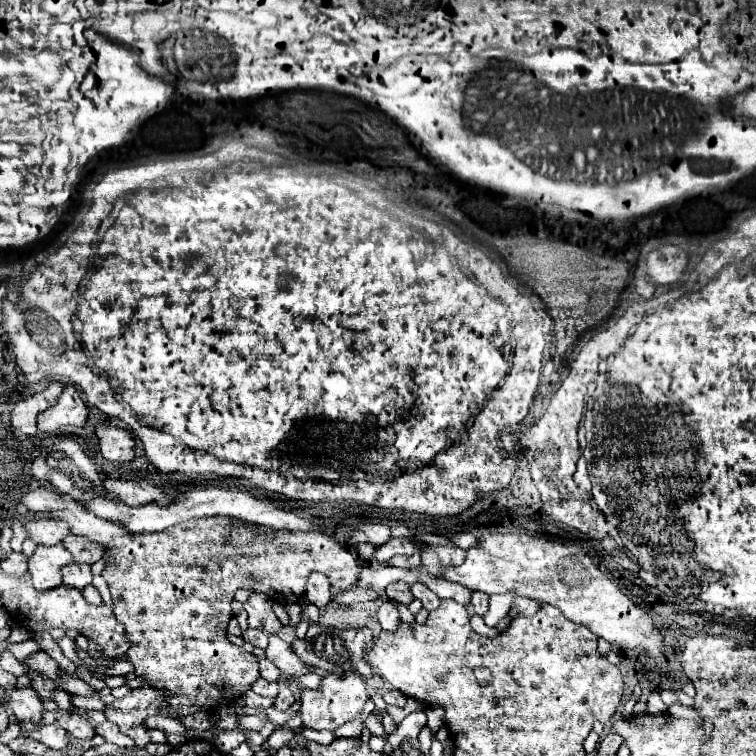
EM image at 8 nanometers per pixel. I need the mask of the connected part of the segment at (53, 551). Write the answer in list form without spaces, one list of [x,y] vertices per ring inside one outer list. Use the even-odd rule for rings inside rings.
[[[62,544],[56,546],[38,546],[28,560],[28,572],[32,576],[36,590],[50,590],[62,584],[60,568],[72,564],[70,552]]]

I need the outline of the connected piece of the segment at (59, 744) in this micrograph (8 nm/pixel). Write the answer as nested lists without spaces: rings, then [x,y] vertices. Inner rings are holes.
[[[42,724],[32,732],[26,732],[30,738],[46,744],[48,748],[64,748],[68,744],[68,732],[64,728],[58,728],[54,724]]]

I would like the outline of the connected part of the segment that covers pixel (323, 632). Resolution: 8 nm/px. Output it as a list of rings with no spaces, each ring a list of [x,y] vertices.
[[[310,622],[306,640],[296,638],[292,648],[308,666],[326,672],[344,672],[348,658],[362,658],[368,642],[372,642],[372,632],[368,628],[338,630]]]

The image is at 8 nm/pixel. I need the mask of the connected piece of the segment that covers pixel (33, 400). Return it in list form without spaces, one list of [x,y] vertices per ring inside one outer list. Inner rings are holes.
[[[50,382],[46,390],[42,390],[40,394],[32,394],[32,396],[20,396],[10,412],[10,420],[12,420],[12,426],[14,430],[22,432],[24,436],[34,436],[38,430],[36,430],[36,416],[50,408],[58,394],[62,392],[62,384],[60,382]]]

